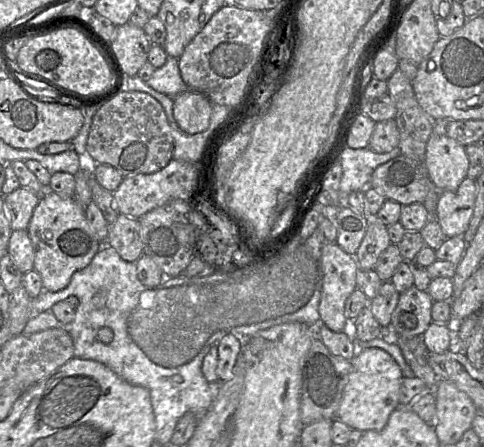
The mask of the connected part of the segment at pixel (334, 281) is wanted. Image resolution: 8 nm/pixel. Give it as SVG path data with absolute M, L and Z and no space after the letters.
M326 242L321 250L323 273L320 320L332 331L343 332L347 320L344 313L345 301L356 289L358 264L336 242Z

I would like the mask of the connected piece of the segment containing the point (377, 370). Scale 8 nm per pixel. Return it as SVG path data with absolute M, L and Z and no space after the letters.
M380 348L358 349L350 360L352 369L343 390L336 418L352 429L382 430L390 414L399 406L402 372L391 355Z

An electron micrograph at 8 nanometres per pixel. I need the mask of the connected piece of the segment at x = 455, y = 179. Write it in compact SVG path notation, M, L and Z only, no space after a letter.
M432 134L426 145L425 166L439 191L455 191L468 173L466 146L447 136Z

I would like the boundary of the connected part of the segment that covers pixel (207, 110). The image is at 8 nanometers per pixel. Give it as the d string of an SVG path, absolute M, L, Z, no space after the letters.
M187 89L172 98L174 118L184 132L193 135L208 128L213 103L204 94Z

